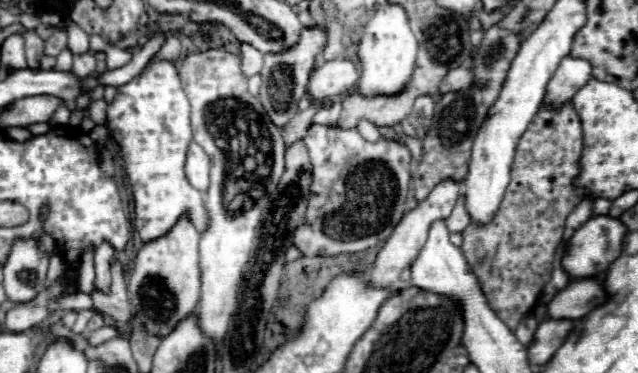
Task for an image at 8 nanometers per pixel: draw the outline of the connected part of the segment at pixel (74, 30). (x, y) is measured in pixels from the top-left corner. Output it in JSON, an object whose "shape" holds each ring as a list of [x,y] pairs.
{"shape":[[[78,24],[68,26],[68,50],[72,54],[88,52],[88,34]]]}

